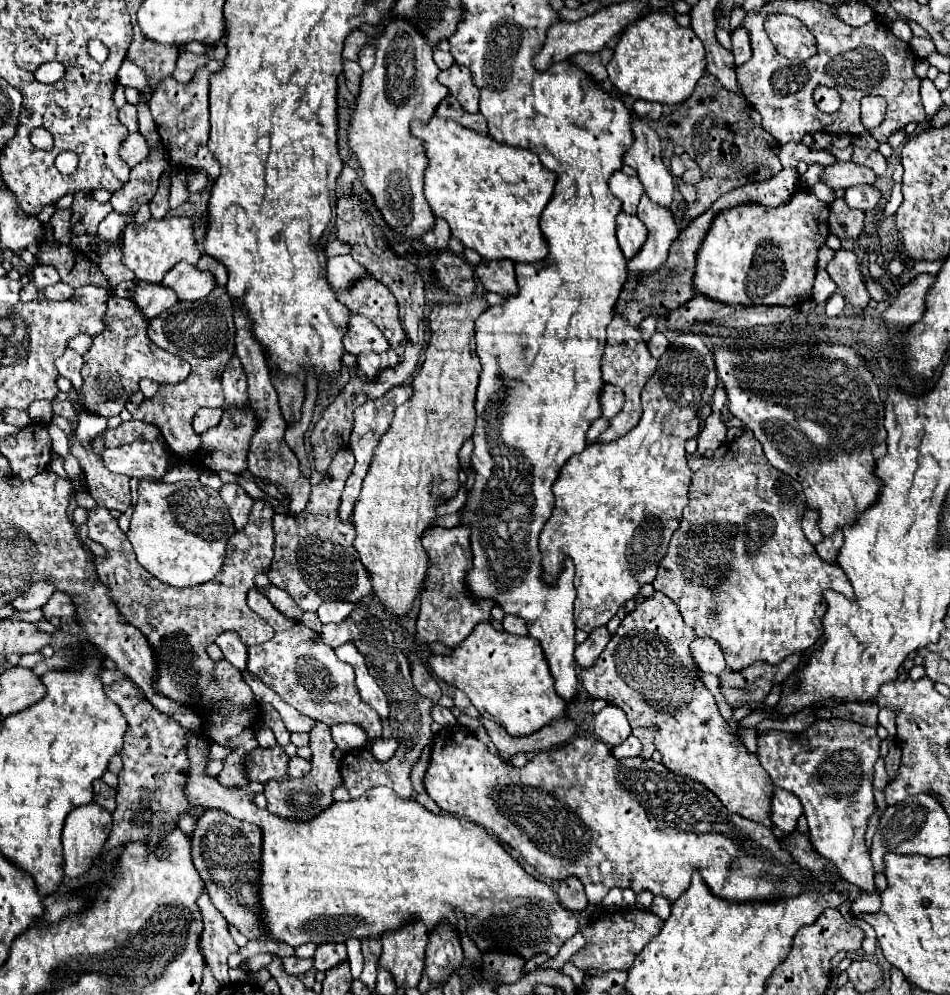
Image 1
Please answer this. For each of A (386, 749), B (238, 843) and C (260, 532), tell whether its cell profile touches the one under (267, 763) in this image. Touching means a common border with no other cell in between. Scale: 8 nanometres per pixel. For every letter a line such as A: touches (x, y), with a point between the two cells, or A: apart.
A: apart
B: apart
C: touches (247, 763)

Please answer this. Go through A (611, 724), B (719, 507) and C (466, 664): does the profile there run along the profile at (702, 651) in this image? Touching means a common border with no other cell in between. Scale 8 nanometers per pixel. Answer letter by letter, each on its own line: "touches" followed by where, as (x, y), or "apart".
A: apart
B: touches (719, 644)
C: apart

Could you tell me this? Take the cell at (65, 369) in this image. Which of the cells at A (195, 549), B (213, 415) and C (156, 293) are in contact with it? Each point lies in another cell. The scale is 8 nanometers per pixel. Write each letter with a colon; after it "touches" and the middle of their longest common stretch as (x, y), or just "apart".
A: apart
B: apart
C: apart

